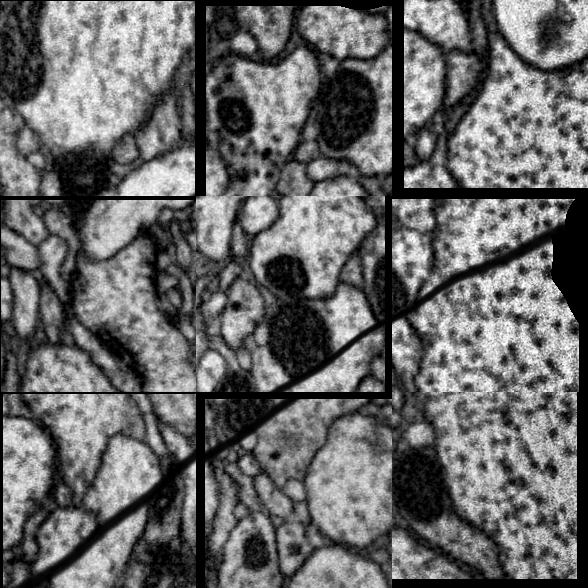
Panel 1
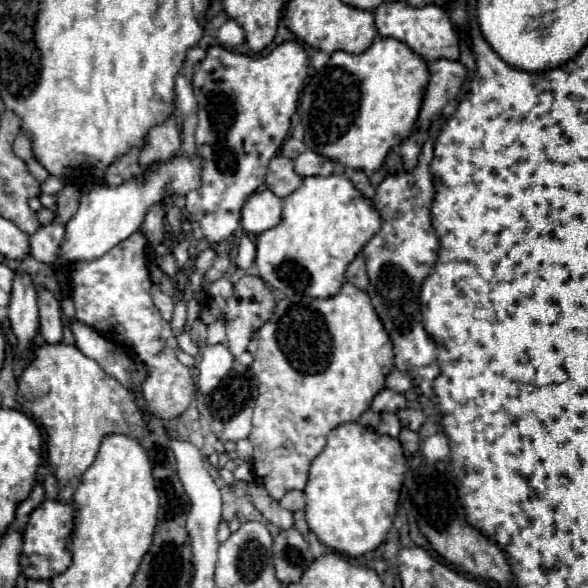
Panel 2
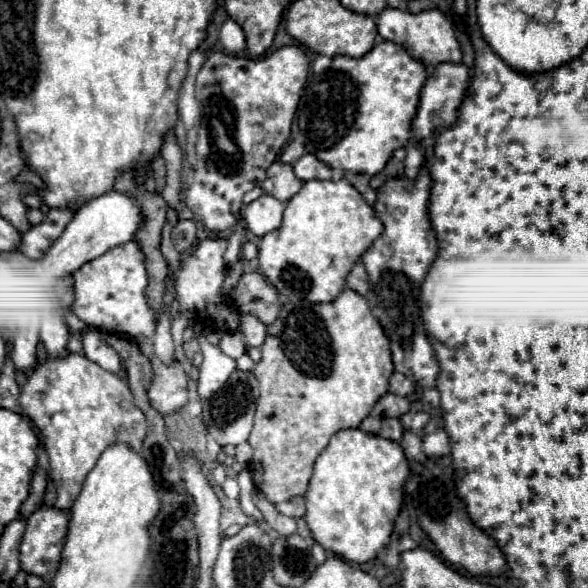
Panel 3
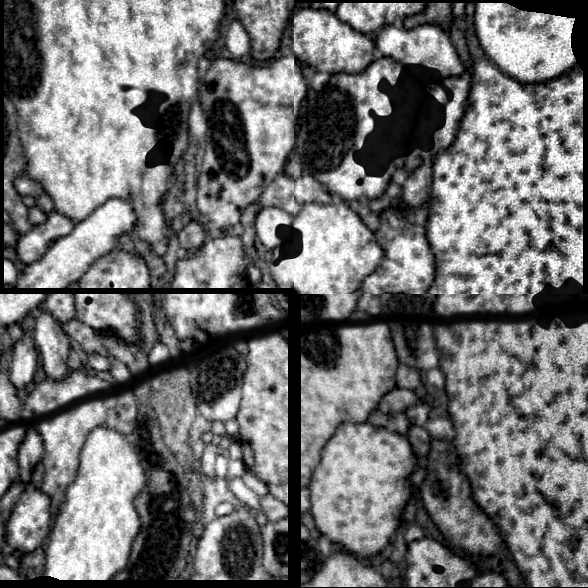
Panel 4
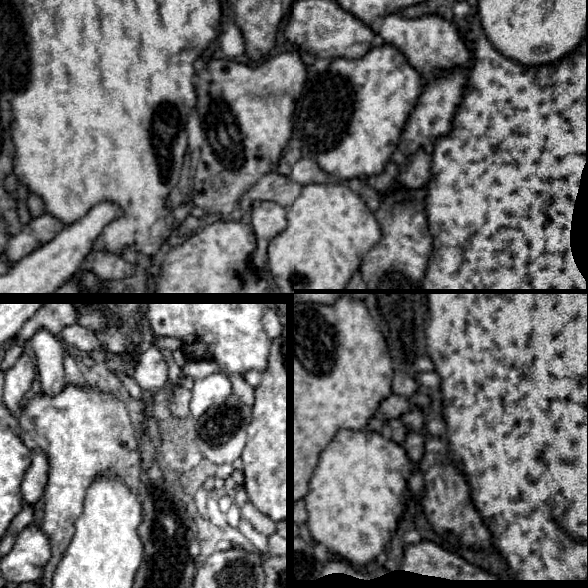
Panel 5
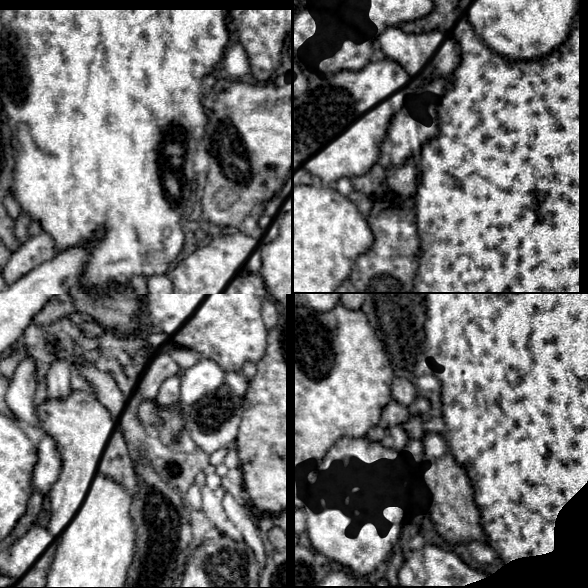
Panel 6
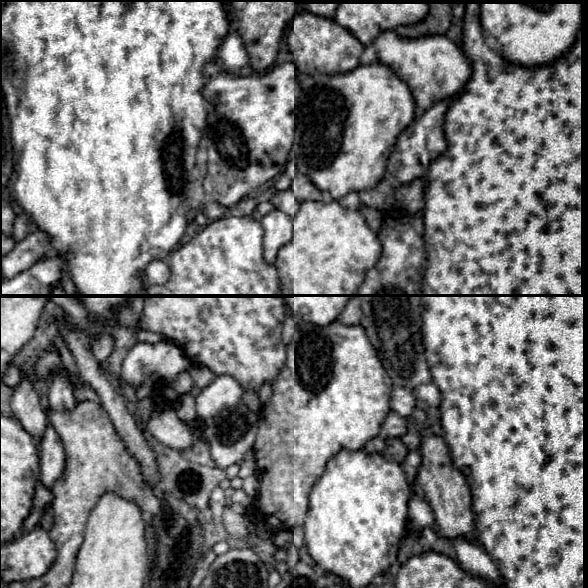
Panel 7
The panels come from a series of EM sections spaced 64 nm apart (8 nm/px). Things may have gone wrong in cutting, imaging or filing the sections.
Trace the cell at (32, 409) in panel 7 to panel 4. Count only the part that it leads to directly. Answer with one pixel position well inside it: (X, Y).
(25, 353)

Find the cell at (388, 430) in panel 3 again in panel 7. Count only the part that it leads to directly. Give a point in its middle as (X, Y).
(395, 451)

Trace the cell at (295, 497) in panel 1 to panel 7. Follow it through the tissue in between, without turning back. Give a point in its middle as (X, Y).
(296, 535)

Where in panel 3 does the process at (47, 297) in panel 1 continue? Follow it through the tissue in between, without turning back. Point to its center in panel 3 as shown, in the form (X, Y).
(53, 332)

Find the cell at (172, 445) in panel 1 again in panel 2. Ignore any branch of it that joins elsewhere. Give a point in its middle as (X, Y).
(206, 502)

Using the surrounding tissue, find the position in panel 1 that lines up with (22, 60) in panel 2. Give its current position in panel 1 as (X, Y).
(21, 62)

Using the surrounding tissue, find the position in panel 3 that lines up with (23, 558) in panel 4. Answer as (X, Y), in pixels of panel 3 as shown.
(33, 579)

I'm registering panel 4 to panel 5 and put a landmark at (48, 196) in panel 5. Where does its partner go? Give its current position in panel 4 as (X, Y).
(54, 199)

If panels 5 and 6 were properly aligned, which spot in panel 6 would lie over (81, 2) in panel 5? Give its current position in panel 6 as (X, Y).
(84, 17)

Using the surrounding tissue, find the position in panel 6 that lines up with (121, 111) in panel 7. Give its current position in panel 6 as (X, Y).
(122, 123)

